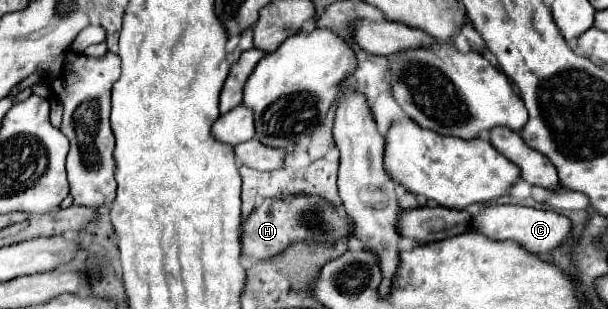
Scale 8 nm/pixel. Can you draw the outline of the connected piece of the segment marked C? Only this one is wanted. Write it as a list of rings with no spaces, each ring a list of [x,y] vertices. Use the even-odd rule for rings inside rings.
[[[487,206],[481,214],[475,216],[473,230],[483,232],[493,240],[513,240],[527,248],[533,254],[543,254],[559,248],[571,234],[571,220],[553,210],[535,210],[525,206]]]

